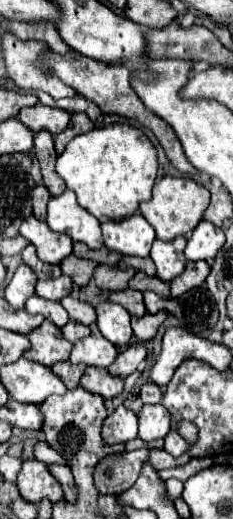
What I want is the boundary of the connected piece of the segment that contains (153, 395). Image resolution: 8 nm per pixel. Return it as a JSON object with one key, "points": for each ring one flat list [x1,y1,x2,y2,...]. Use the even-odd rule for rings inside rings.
{"points":[[147,383,141,387,139,397,143,403,161,403,161,389,155,383]]}

